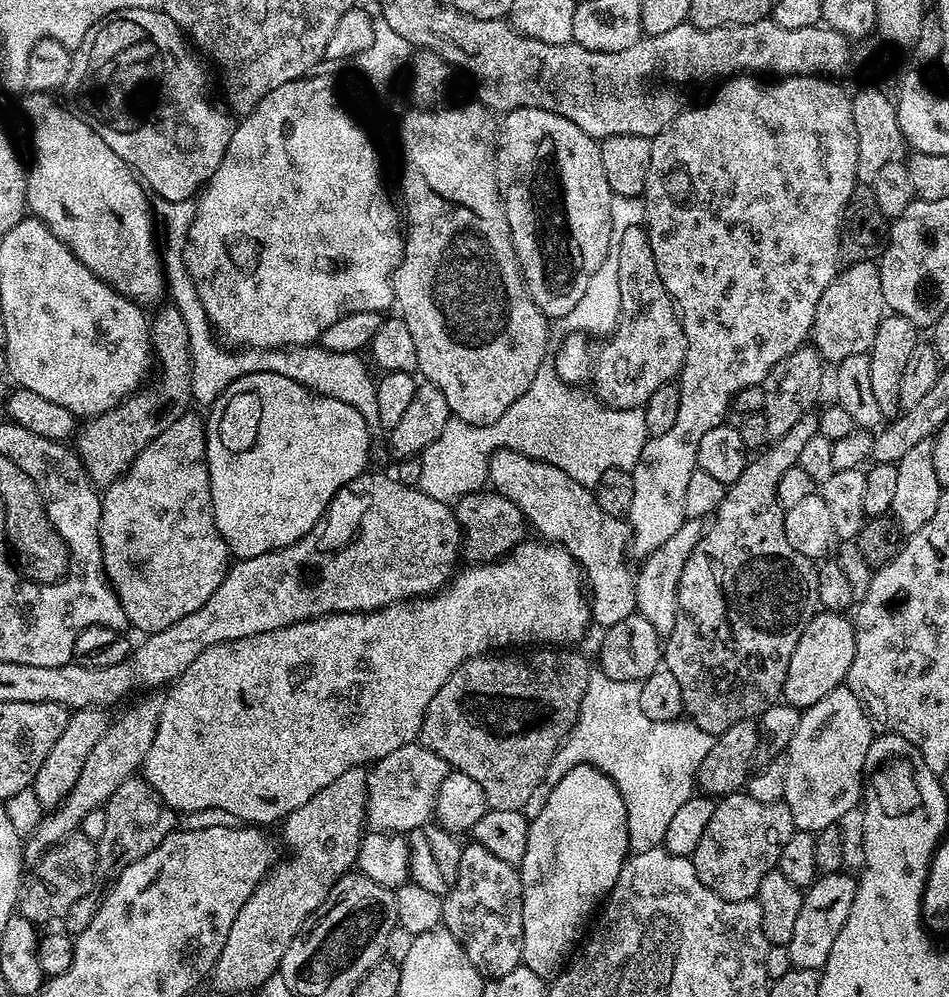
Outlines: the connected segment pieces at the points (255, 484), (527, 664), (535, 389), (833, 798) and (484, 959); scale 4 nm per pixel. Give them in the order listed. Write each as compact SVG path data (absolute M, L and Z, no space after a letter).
M265 372L246 374L242 378L238 378L238 382L230 382L230 386L226 386L226 390L222 390L222 394L211 404L207 412L204 433L208 447L208 477L210 478L214 522L226 542L229 553L239 560L258 558L258 554L273 552L298 542L298 538L302 538L305 531L311 528L315 521L322 518L322 514L328 508L328 502L338 494L338 490L342 490L369 467L368 451L372 448L373 433L366 426L366 418L362 418L362 414L358 414L358 410L354 410L354 406L346 406L346 402L338 402L338 398L318 396L298 382L288 382L286 378L282 378L282 374L266 374Z
M540 646L535 650L521 651L524 652L521 656L485 654L483 656L475 656L473 660L467 660L465 664L458 666L458 670L454 670L454 674L450 674L450 678L446 678L442 690L438 690L438 694L434 694L430 698L430 706L426 706L424 716L420 720L419 743L423 744L425 748L434 750L434 754L438 754L438 758L442 758L448 763L449 769L466 774L469 778L474 778L474 782L478 782L478 786L482 786L482 794L486 794L486 802L489 808L494 810L527 809L526 806L531 802L532 795L538 790L541 791L544 775L554 758L554 754L559 750L560 745L564 743L573 726L576 725L578 710L582 706L582 694L586 694L590 665L588 665L587 658L576 651L580 650L565 650L560 646Z
M548 362L534 374L530 390L502 414L499 428L507 447L525 452L535 460L550 462L566 470L574 482L591 489L595 489L606 470L631 470L649 437L643 408L609 408L587 387L562 380Z
M847 686L830 690L826 698L814 702L814 706L801 711L798 730L794 730L794 738L786 749L784 765L786 790L782 801L790 810L799 831L815 834L821 832L823 828L839 825L842 814L846 814L861 803L862 777L866 772L864 763L874 739L872 728L874 729L873 721L864 711L864 705Z
M468 842L460 849L454 886L442 897L443 927L454 934L480 976L497 980L523 961L522 882L517 865L502 862L486 846Z

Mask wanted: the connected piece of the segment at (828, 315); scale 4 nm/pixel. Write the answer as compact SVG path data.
M870 260L841 267L830 286L822 290L822 298L818 298L811 343L825 362L839 362L854 354L867 354L872 351L874 334L878 334L878 326L885 314L879 267Z

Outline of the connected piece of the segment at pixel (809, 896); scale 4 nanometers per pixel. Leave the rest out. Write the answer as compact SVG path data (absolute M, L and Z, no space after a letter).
M844 870L825 872L817 875L816 881L804 892L802 911L796 919L794 935L786 945L793 968L823 969L826 958L830 958L830 946L834 946L834 938L838 938L842 926L846 926L846 918L850 918L856 882L857 877Z

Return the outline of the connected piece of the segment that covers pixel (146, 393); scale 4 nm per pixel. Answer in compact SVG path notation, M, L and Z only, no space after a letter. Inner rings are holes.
M171 302L165 304L165 308L157 307L155 309L157 312L151 313L150 316L152 350L154 353L154 378L149 379L147 383L137 388L132 395L126 397L121 404L114 406L109 412L104 412L101 416L91 417L85 423L88 425L85 428L83 425L75 433L75 451L79 455L80 463L83 464L88 480L93 485L107 486L114 483L132 465L134 458L138 458L141 450L146 446L150 446L150 442L154 442L154 438L158 438L158 434L162 434L162 430L166 430L166 426L171 426L174 422L178 422L178 418L189 415L191 408L188 407L193 407L194 401L192 399L192 387L190 386L192 359L188 353L190 350L190 334L186 330L186 321L182 319L182 314L178 314L176 305Z

